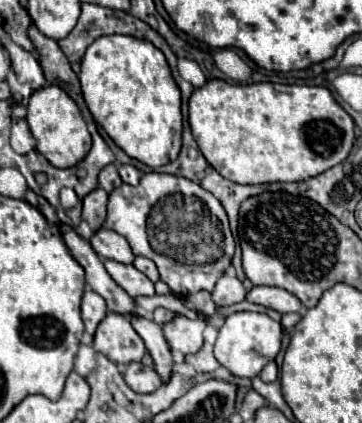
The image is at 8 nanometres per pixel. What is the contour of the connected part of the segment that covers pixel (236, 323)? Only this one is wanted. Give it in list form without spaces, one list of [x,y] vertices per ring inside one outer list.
[[[242,311],[242,313],[232,313],[230,317],[226,317],[214,345],[214,357],[234,377],[254,379],[260,375],[266,363],[276,359],[280,345],[282,345],[282,327],[278,321],[270,319],[266,313]]]

